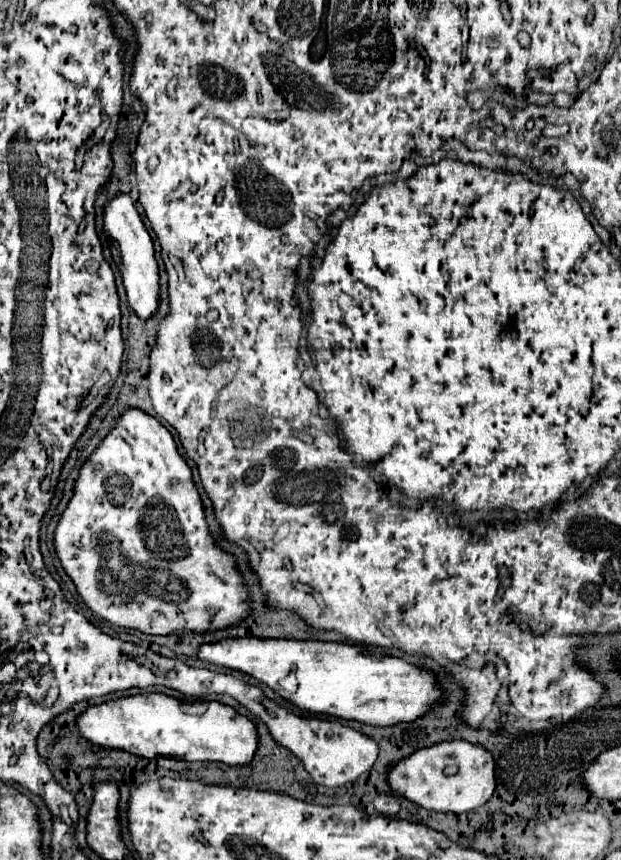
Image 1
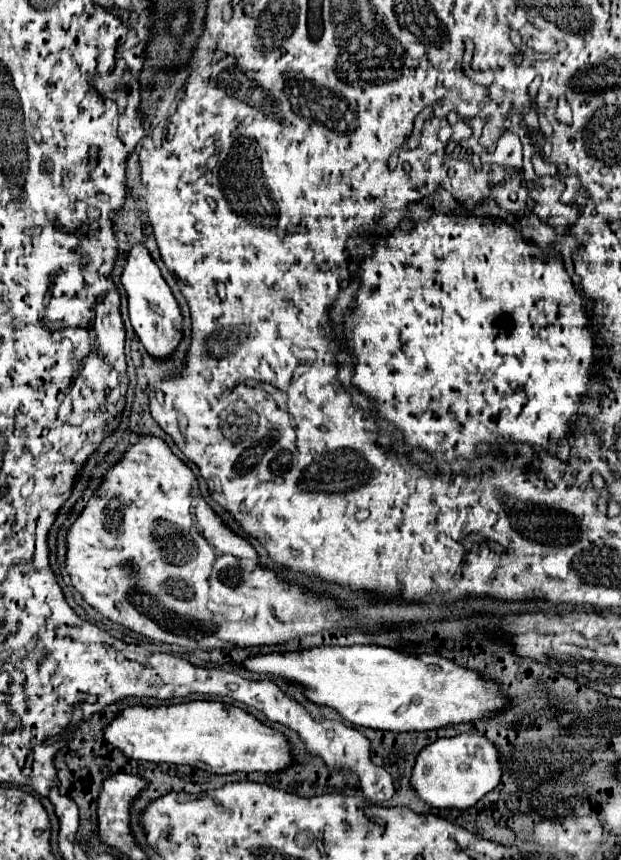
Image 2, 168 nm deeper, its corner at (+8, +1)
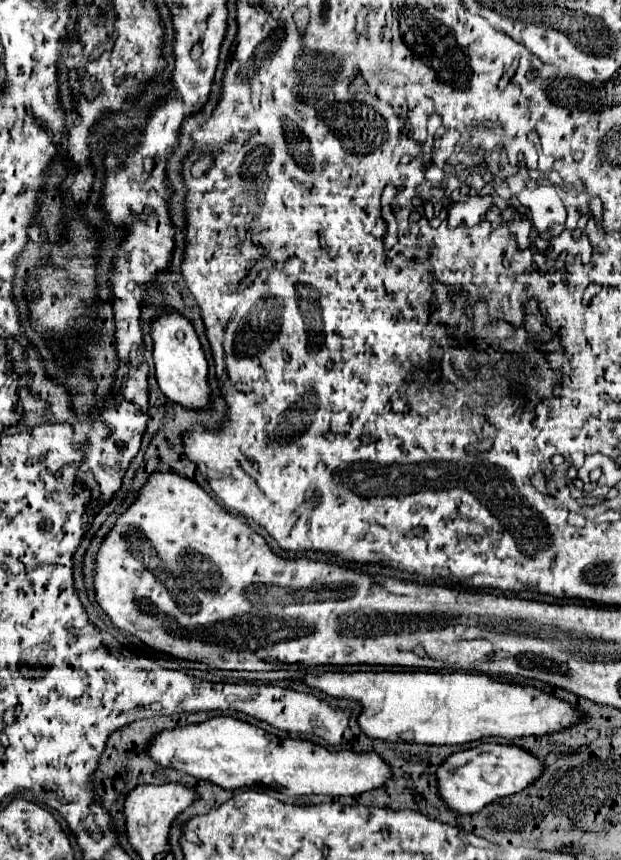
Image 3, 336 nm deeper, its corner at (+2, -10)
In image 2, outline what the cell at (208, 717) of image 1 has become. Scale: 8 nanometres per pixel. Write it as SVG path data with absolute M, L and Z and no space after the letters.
M192 701L162 707L128 707L104 729L108 743L138 761L190 765L208 773L262 771L278 773L294 765L284 733L260 723L254 715L218 701Z

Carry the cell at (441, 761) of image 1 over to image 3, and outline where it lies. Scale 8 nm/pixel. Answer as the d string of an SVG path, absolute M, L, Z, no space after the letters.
M478 744L470 750L460 750L452 756L448 756L436 772L436 786L438 796L442 802L458 812L458 814L476 814L486 804L490 804L496 798L516 794L532 784L534 778L540 776L542 764L538 758L528 754L526 750L520 750L518 746L504 746L504 744Z

